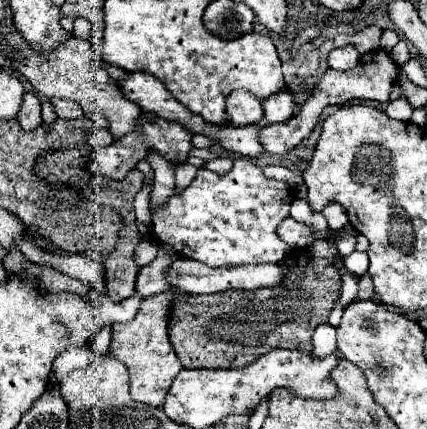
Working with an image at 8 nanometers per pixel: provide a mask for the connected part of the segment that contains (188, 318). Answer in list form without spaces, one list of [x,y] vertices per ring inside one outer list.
[[[316,240],[310,248],[296,248],[284,258],[290,268],[288,276],[276,288],[232,290],[220,294],[178,294],[168,318],[168,336],[174,352],[184,368],[242,368],[272,348],[312,350],[312,334],[316,326],[328,322],[328,314],[340,296],[340,274],[334,266],[336,248],[328,240]]]

